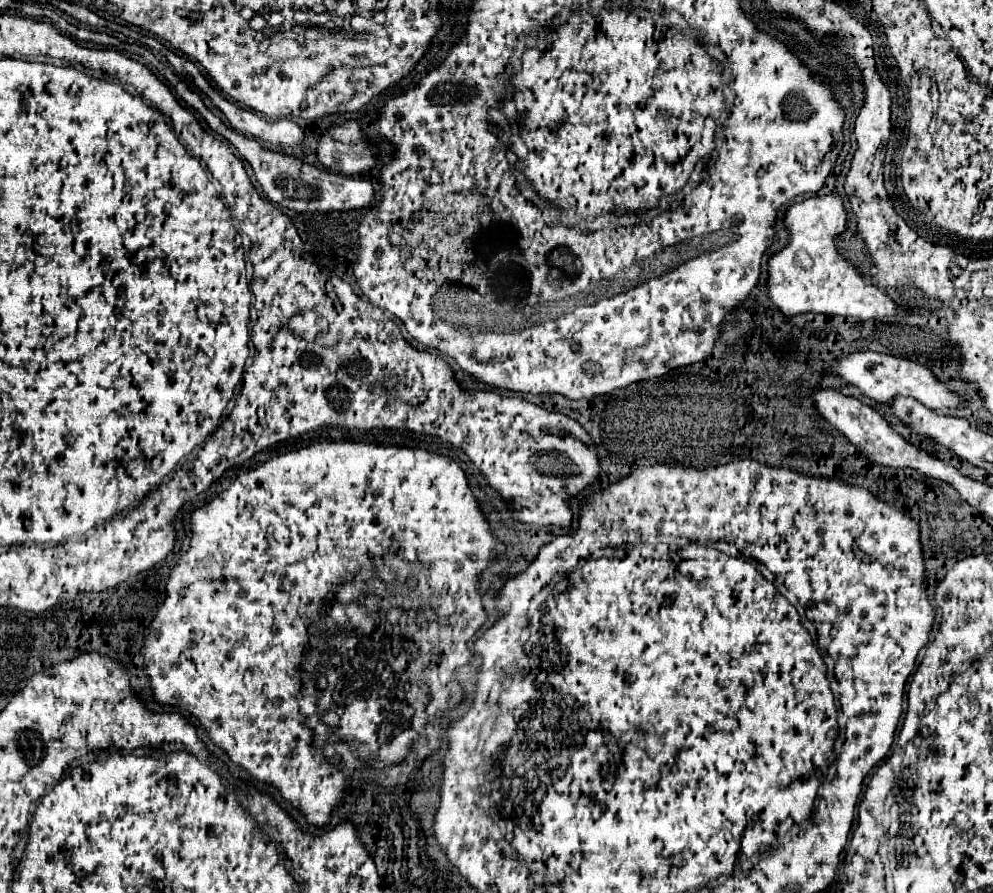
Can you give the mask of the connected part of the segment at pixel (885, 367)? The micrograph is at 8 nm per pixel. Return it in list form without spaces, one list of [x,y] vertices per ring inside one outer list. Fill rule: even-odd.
[[[872,351],[854,353],[848,357],[842,357],[830,371],[836,373],[838,377],[842,377],[846,383],[856,385],[866,397],[870,397],[878,403],[890,403],[894,397],[900,395],[900,397],[912,397],[912,399],[920,401],[924,407],[938,411],[938,409],[958,409],[958,407],[966,405],[966,401],[968,401],[968,397],[960,397],[958,393],[950,391],[948,385],[938,381],[938,377],[930,375],[928,367],[908,361],[908,359],[884,355],[884,353],[872,353]]]

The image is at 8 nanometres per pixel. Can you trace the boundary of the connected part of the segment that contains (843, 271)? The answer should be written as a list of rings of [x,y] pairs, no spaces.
[[[836,195],[812,197],[788,209],[786,227],[790,231],[790,243],[768,261],[768,295],[784,315],[792,317],[812,311],[856,317],[860,321],[908,315],[910,307],[896,305],[886,291],[880,291],[840,253],[836,237],[846,231],[846,225],[848,213]]]

